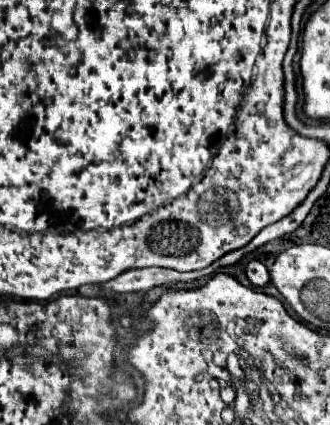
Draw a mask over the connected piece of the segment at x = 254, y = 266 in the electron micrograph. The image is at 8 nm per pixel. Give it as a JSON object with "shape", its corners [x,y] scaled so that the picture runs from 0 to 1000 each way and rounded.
{"shape":[[[758,614],[745,624],[745,652],[758,656],[758,666],[770,675],[800,675],[818,661],[818,642],[812,642],[812,633],[788,614]]]}

